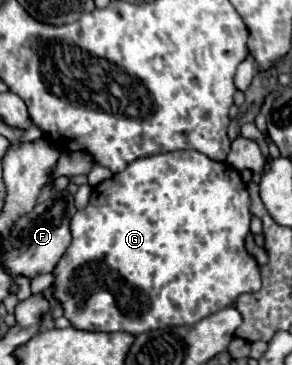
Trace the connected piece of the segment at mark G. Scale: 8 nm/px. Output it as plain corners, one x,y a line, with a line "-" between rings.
176,150
176,152
144,156
128,164
126,170
94,186
86,208
76,210
76,214
72,216
70,220
72,242
52,270
54,274
52,296
56,302
60,302
64,310
64,318
70,322
70,326
78,330
86,330
86,332
126,332
126,334
136,336
142,332
168,328
168,326
192,326
200,322
204,316
210,316
212,312
232,306
240,294
254,294
260,290
260,266
256,258
246,250
246,236
250,232
250,220
252,220
252,212
250,212
250,196
248,196
246,184
240,172
232,168
228,162
210,160
208,156
196,150

